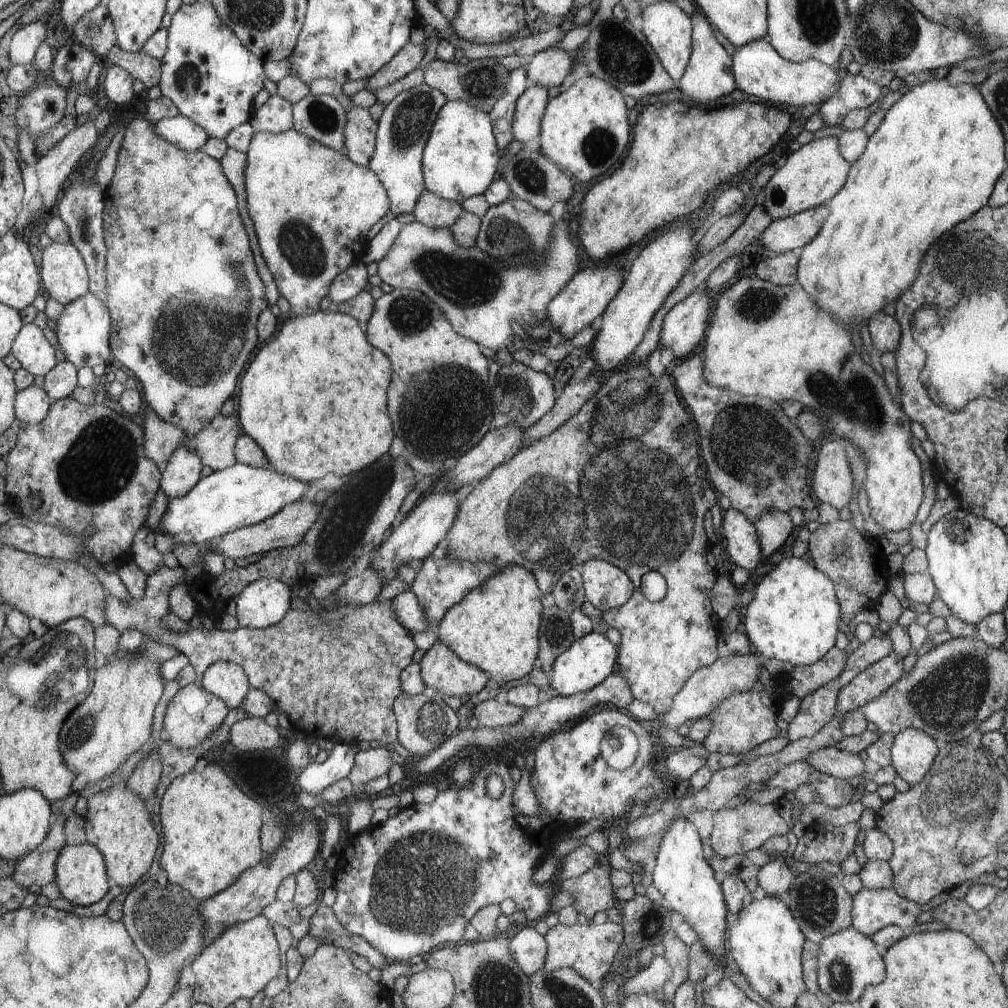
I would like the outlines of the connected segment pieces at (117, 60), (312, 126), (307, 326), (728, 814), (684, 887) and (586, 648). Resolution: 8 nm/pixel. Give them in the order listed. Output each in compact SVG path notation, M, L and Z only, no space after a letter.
M112 47L101 61L104 65L119 66L127 70L133 79L140 80L145 88L152 88L161 82L161 60L140 52L126 52Z
M307 95L293 105L293 129L345 154L346 111L332 95Z
M319 308L308 316L288 318L280 326L278 336L264 344L250 361L238 396L241 432L262 447L269 466L280 474L307 483L330 472L351 476L368 469L388 452L394 432L386 412L386 388L393 372L388 355L366 340L366 335L353 315Z
M748 800L743 803L726 805L717 810L713 818L714 827L710 836L710 846L721 857L745 855L754 848L760 848L774 835L791 835L792 826L786 820L782 820L782 816L776 812L772 803L762 805L758 801Z
M672 820L668 835L661 840L656 856L656 865L652 872L653 885L658 889L662 901L674 912L684 917L684 921L698 934L698 940L712 952L714 961L724 962L726 969L737 970L735 964L726 962L726 926L728 925L728 903L724 891L714 878L712 868L708 868L706 858L702 856L700 836L692 821Z
M597 630L575 640L552 664L550 684L559 695L569 697L581 692L588 692L601 685L614 672L616 666L616 648L604 634Z

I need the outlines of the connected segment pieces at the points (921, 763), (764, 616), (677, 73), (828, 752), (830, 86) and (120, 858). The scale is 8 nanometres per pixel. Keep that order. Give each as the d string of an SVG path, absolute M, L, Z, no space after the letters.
M909 728L894 737L890 747L891 764L897 776L910 786L925 780L937 758L936 739L925 731Z
M790 556L760 580L753 590L754 600L742 611L742 630L752 649L762 658L776 658L794 666L820 661L834 646L838 636L840 608L833 579L824 576L810 562Z
M657 2L642 9L642 32L660 59L664 70L675 80L680 80L690 62L690 44L692 44L692 24L688 14L684 14L674 2Z
M836 747L817 750L805 761L812 768L816 768L824 774L846 780L854 778L854 776L861 777L864 771L869 768L860 755L846 752L846 750L838 750Z
M767 38L748 42L734 50L734 74L737 76L737 85L745 94L756 96L768 104L780 106L807 106L818 105L834 96L834 90L840 82L834 68L830 68L817 60L806 62L790 62L786 59Z
M113 785L87 798L85 817L86 840L100 851L104 857L109 880L123 889L138 882L156 860L160 836L148 816L144 800L127 786Z

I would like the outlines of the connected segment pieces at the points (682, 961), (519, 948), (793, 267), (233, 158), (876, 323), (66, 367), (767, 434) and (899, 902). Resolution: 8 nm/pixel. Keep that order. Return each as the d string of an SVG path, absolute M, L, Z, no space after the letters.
M670 926L670 930L663 936L663 956L670 962L670 966L672 966L672 978L668 978L668 982L663 989L666 1000L672 1002L672 1004L676 990L688 978L689 963L689 946L676 936L675 929Z
M529 923L514 938L509 939L513 958L527 975L532 976L545 966L546 941L544 936L530 928Z
M793 251L777 254L774 258L760 261L755 276L778 286L790 286L797 281L800 259Z
M228 147L226 154L219 161L228 182L234 187L238 201L238 210L242 214L242 218L248 218L249 212L247 211L247 194L244 178L244 172L246 172L246 166L248 166L247 153Z
M881 311L868 321L874 347L882 352L896 352L901 345L901 326L896 318Z
M68 361L58 362L49 373L44 375L42 388L52 402L69 397L77 386L77 366Z
M698 354L676 365L673 374L678 390L681 391L682 402L686 403L696 423L697 443L701 446L702 462L706 466L706 480L710 481L714 490L718 490L720 496L730 499L733 509L758 522L770 509L788 514L793 507L800 508L802 512L816 508L808 486L808 464L814 448L808 438L802 436L801 428L785 413L780 403L773 399L741 395L712 386L705 379L705 360Z
M862 888L854 896L852 926L870 937L890 925L898 925L909 932L918 924L921 912L922 908L918 903L902 898L893 888Z

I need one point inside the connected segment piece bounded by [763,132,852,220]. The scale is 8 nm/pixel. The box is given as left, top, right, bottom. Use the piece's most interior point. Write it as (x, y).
(812, 175)

